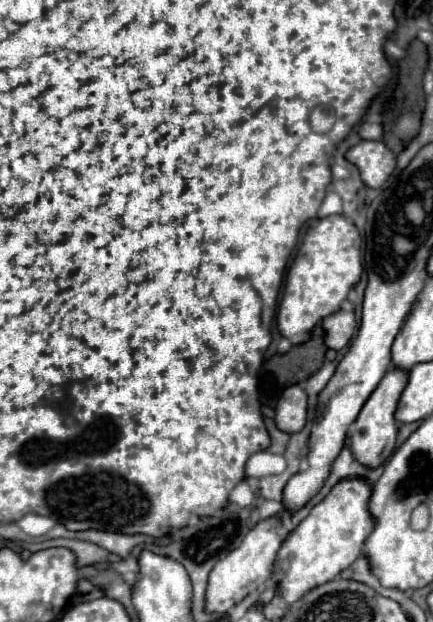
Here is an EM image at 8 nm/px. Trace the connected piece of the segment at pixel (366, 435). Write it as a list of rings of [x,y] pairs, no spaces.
[[[390,368],[386,372],[386,376],[382,378],[382,382],[378,384],[378,388],[368,398],[368,402],[364,404],[364,408],[360,410],[356,422],[348,428],[346,446],[350,448],[350,452],[358,464],[362,464],[366,468],[378,468],[392,456],[394,446],[396,446],[396,430],[398,430],[396,420],[394,420],[394,410],[396,410],[396,402],[400,400],[400,394],[402,394],[406,382],[408,382],[408,374],[404,374],[402,370]]]

